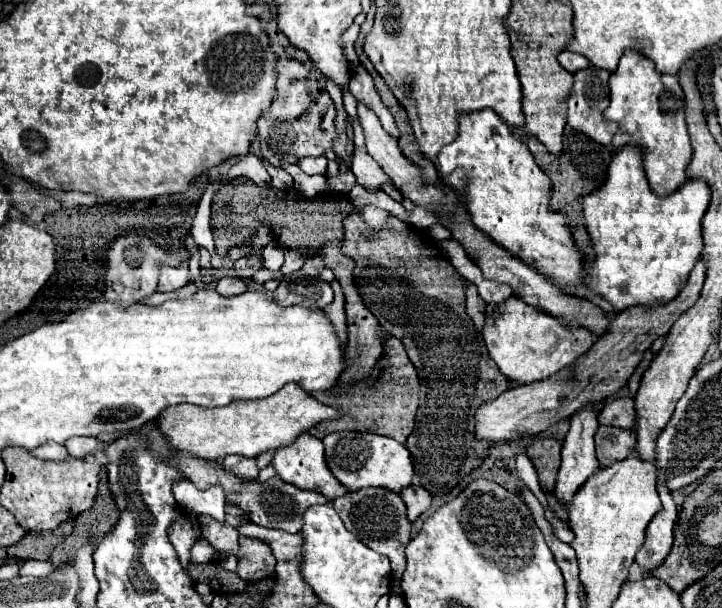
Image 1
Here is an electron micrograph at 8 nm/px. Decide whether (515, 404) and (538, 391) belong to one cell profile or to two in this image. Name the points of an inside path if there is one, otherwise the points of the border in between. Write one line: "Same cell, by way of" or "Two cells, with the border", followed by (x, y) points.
Same cell, by way of (527, 395)

